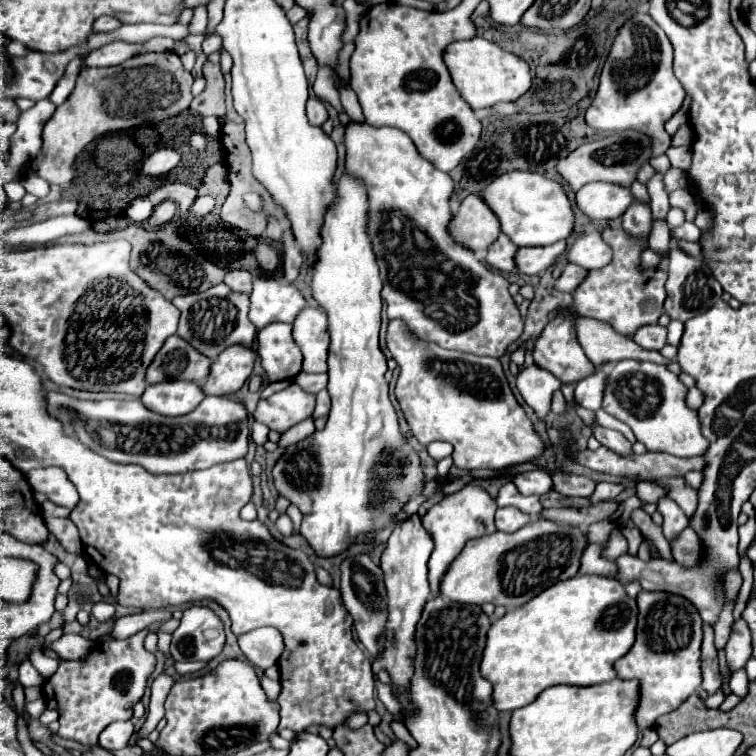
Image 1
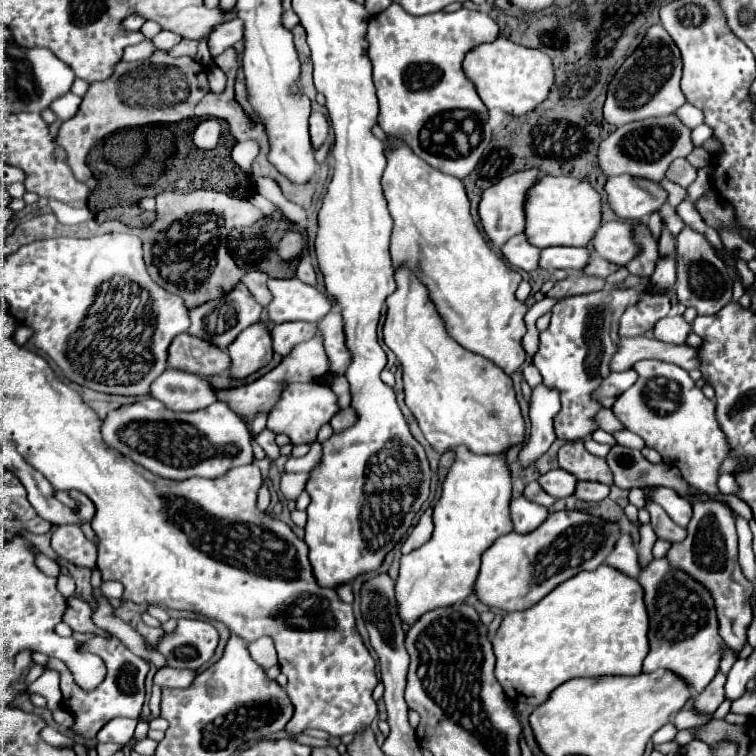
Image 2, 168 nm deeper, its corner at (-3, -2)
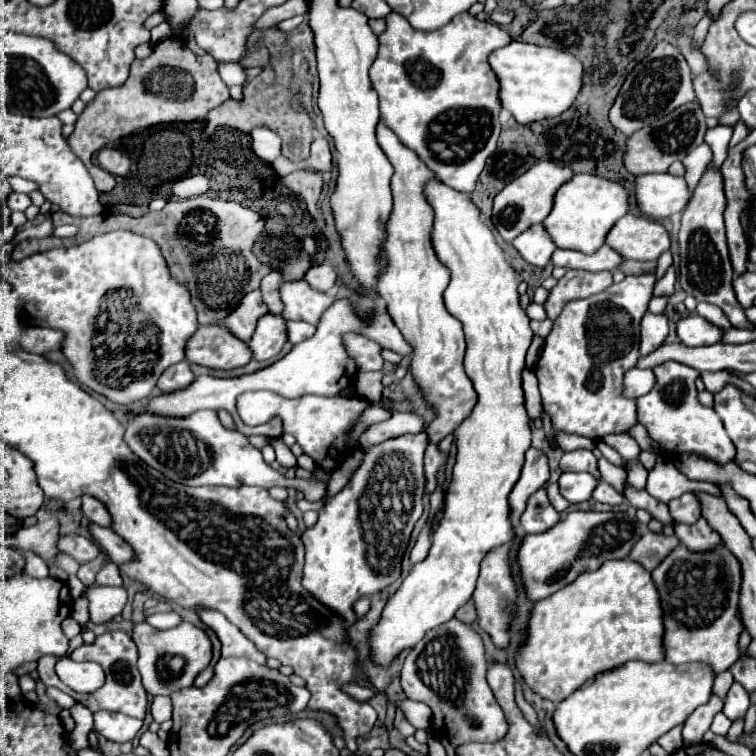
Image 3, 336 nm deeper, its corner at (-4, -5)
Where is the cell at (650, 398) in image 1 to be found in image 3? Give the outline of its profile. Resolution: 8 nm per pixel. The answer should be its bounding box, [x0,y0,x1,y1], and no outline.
[638,360,736,462]

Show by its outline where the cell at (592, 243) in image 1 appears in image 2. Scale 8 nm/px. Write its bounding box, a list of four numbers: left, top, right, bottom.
[593,221,639,265]

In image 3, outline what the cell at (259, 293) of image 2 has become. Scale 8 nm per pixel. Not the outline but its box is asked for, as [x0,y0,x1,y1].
[260,270,284,314]

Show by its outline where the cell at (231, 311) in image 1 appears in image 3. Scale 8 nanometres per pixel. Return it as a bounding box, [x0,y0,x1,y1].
[222,290,268,342]

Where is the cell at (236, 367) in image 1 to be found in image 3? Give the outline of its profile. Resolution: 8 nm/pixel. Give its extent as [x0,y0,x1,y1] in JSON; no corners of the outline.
[248,314,288,360]

